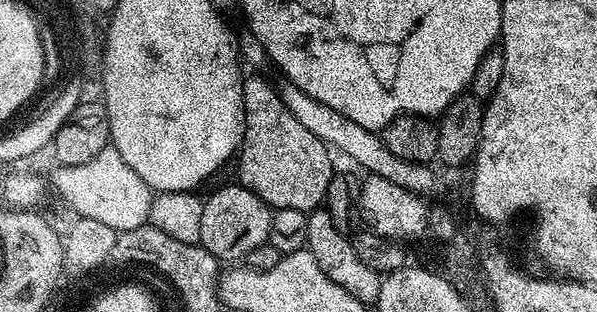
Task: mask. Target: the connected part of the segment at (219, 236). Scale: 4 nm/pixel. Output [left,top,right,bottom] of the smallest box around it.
[199,184,273,264]

